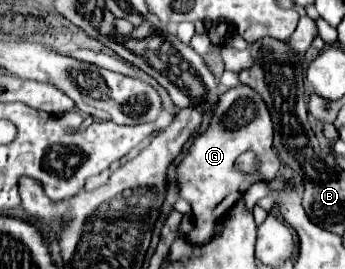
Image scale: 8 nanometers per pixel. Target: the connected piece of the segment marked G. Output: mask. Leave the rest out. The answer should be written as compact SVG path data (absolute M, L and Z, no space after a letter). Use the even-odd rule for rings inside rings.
M238 86L232 90L226 90L212 114L210 122L204 130L192 136L192 146L188 146L188 154L176 164L176 176L178 176L178 194L190 202L192 214L194 214L194 228L188 234L188 238L194 244L208 242L212 238L214 226L228 214L228 208L236 204L244 196L244 192L258 180L270 180L280 170L280 158L274 152L272 146L274 128L270 114L266 110L266 104L254 90L248 86ZM244 152L256 154L256 172L246 174L238 168L236 160ZM222 204L222 210L216 210Z

